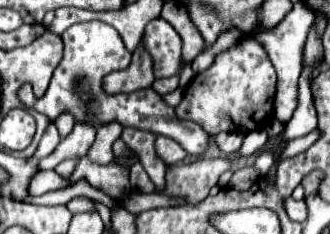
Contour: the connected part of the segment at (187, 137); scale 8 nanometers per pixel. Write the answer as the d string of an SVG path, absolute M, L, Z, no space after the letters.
M82 22L74 24L62 34L64 40L64 58L54 70L52 82L46 90L46 94L38 100L33 95L31 84L24 84L18 91L18 96L28 108L38 110L40 114L48 116L52 122L68 112L74 116L76 122L92 124L94 128L110 122L118 122L122 126L132 126L140 130L148 130L156 136L168 136L176 140L188 154L202 154L206 146L210 144L212 136L206 134L196 122L180 120L174 114L174 108L168 106L160 94L154 92L154 88L142 88L130 94L106 94L102 88L102 78L110 72L123 70L130 64L132 54L126 50L120 34L116 28L104 24L104 22Z

